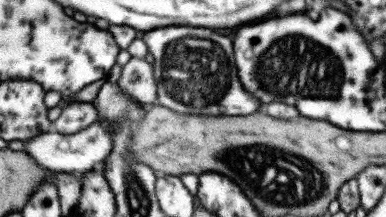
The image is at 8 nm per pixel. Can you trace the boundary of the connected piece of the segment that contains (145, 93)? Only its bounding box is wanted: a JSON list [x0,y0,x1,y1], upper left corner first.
[116,56,156,107]

